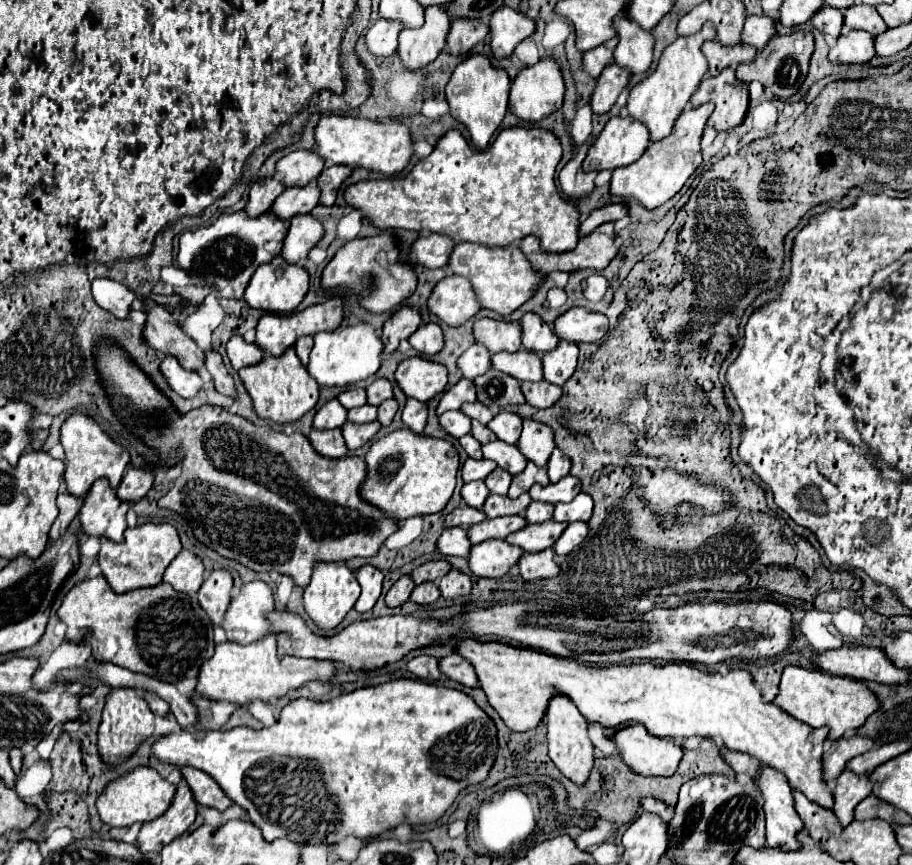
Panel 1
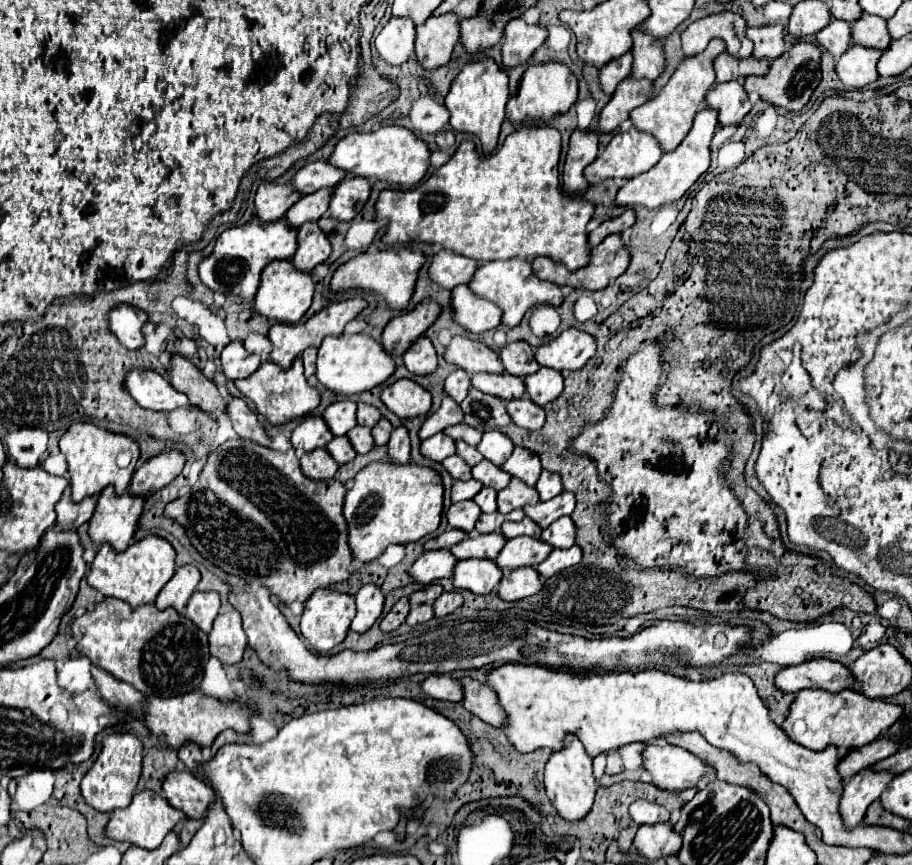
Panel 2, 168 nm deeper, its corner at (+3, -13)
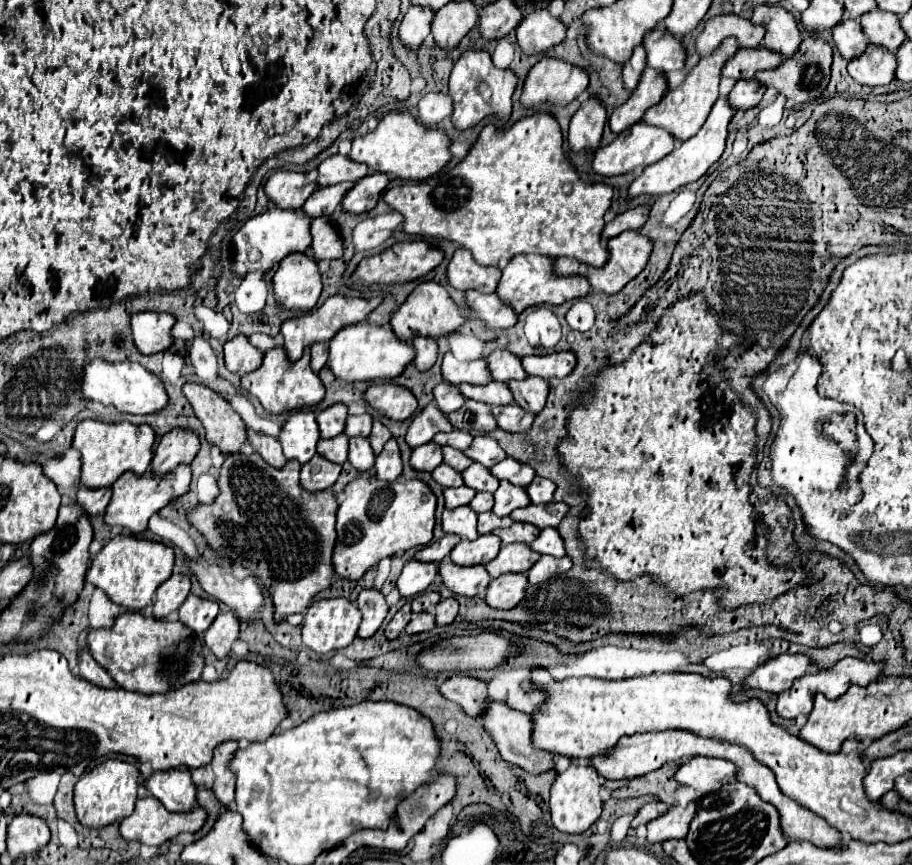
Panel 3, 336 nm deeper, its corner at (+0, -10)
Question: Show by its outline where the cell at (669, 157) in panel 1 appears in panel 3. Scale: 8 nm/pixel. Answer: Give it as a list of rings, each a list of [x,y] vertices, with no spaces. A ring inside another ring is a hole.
[[[720,96],[716,100],[716,104],[710,110],[708,120],[704,122],[704,126],[698,130],[696,136],[692,136],[686,142],[676,144],[676,148],[664,156],[662,160],[650,164],[648,168],[644,168],[644,172],[630,184],[628,188],[628,200],[640,196],[640,194],[650,194],[650,196],[662,196],[662,194],[670,194],[690,182],[696,182],[702,174],[706,174],[706,170],[722,156],[724,152],[724,134],[728,128],[730,118],[734,116],[734,110],[730,108],[726,96]]]

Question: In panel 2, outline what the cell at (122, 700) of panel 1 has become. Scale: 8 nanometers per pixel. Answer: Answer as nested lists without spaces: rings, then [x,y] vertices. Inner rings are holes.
[[[111,733],[103,739],[103,749],[93,767],[81,781],[81,795],[89,807],[101,813],[111,813],[115,809],[127,807],[135,795],[135,787],[141,775],[143,745],[133,733]]]

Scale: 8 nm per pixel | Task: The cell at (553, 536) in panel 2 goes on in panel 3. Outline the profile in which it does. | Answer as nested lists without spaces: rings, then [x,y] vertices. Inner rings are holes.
[[[544,528],[540,532],[540,536],[530,544],[532,550],[540,552],[540,554],[550,554],[550,556],[556,556],[556,558],[562,558],[566,554],[566,548],[564,548],[564,538],[560,536],[558,528]]]

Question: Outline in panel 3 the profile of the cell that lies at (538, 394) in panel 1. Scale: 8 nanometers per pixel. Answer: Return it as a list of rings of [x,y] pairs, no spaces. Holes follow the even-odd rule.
[[[518,404],[492,406],[492,412],[494,412],[494,418],[498,420],[498,426],[506,432],[528,432],[536,418],[534,412],[526,412]]]

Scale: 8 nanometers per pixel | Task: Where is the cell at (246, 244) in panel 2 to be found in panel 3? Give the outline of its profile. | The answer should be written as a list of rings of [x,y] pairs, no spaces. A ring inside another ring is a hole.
[[[270,208],[262,214],[250,218],[236,234],[232,246],[232,260],[230,268],[234,276],[246,276],[250,272],[268,274],[276,262],[292,252],[306,252],[310,246],[310,218],[304,216],[302,210],[284,212],[282,208]]]

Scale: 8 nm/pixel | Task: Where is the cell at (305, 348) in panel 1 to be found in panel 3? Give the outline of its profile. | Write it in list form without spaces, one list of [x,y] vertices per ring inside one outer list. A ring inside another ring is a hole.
[[[320,342],[320,344],[314,344],[312,346],[312,360],[310,360],[310,366],[314,372],[320,372],[320,368],[326,364],[328,360],[328,344],[326,342]]]

